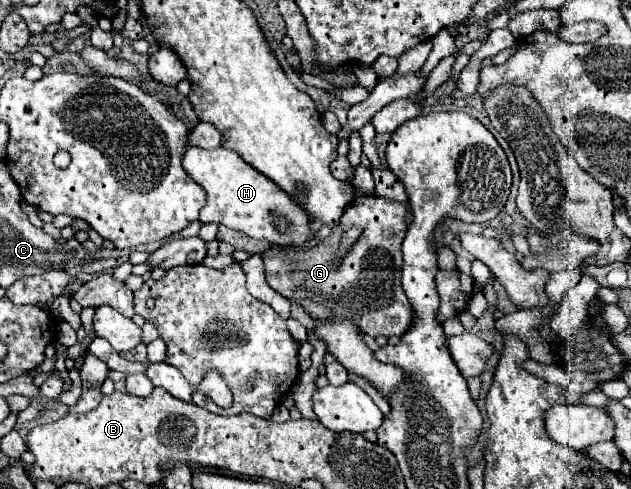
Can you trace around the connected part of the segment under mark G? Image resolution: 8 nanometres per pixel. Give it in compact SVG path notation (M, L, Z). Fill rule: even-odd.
M360 195L346 207L340 224L340 227L331 231L330 235L318 244L318 247L314 247L310 251L294 253L290 247L268 249L264 253L268 285L274 291L282 293L284 297L294 299L302 307L306 307L312 319L326 317L326 319L342 321L342 319L350 317L370 337L378 337L378 335L402 337L414 323L414 309L402 289L402 251L400 251L400 247L402 247L402 241L406 235L406 205L378 197L378 195ZM353 226L362 227L362 237L358 239L358 245L354 245L354 249L345 255L344 259L338 260L336 251L340 245L342 231Z

